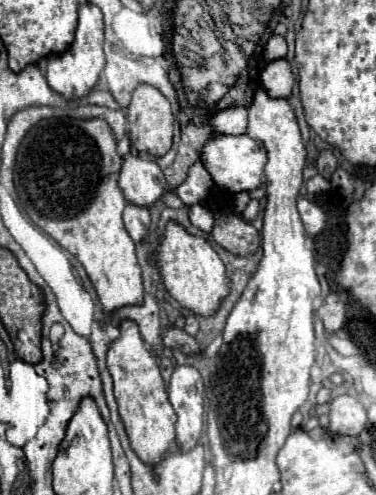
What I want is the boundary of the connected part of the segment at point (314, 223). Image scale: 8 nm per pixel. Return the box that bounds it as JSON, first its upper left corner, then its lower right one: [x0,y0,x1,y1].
[297,198,325,238]

